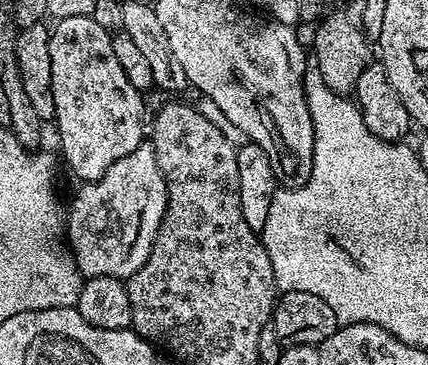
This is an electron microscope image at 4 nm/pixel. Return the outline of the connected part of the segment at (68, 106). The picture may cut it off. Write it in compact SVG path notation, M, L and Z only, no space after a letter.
M91 16L84 17L64 17L59 19L53 25L50 33L50 53L52 54L52 98L54 99L54 120L58 124L58 136L62 139L62 156L66 159L66 164L79 176L79 181L89 182L98 180L104 174L104 170L108 170L108 166L112 166L112 162L116 162L120 158L124 158L124 154L132 154L132 150L136 150L136 146L140 146L144 142L142 136L142 119L146 116L146 104L143 93L136 90L136 86L132 86L132 82L128 82L128 77L124 75L124 70L120 70L120 62L116 62L116 54L112 50L111 33L104 30L104 26L96 26L96 22Z

